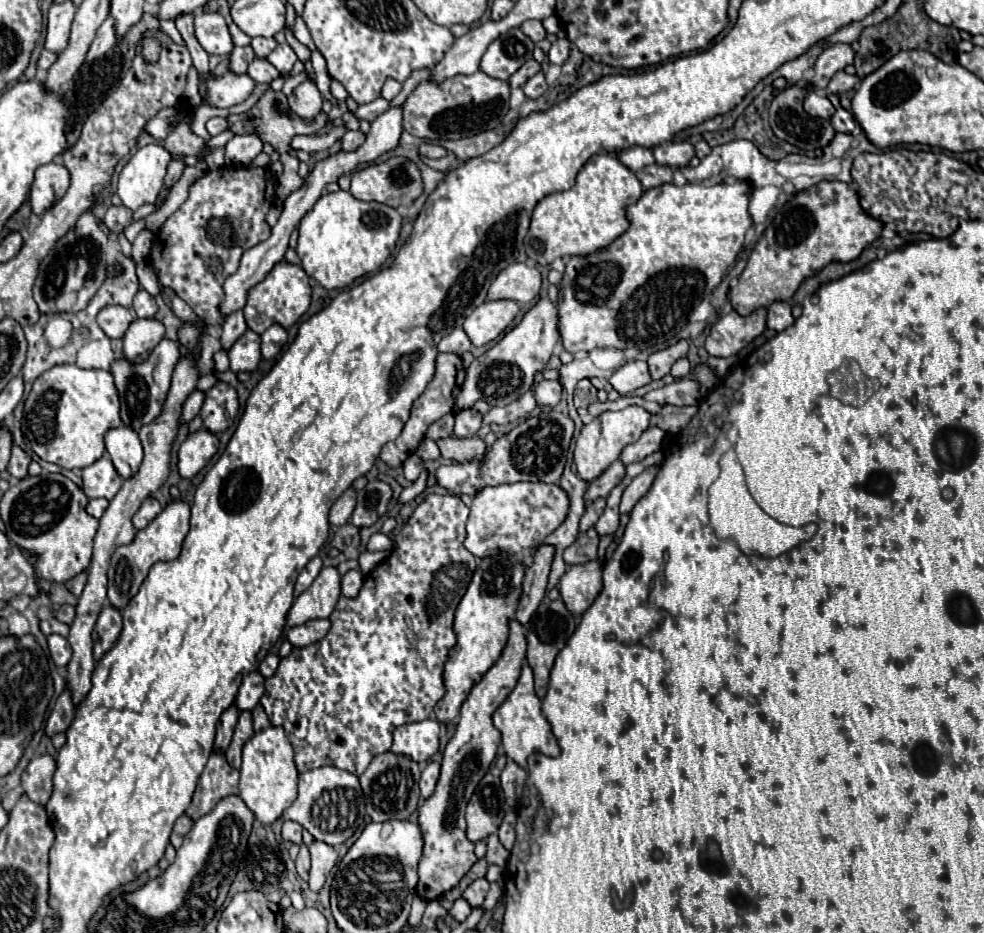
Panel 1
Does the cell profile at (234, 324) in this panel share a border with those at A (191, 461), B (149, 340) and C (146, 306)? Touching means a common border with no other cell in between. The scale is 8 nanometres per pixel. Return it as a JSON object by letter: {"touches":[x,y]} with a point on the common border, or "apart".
{"A":"apart","B":"apart","C":"apart"}

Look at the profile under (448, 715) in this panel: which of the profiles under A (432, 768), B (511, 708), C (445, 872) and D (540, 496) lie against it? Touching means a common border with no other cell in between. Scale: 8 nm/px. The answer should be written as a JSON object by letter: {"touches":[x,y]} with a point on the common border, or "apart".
{"A":"apart","B":"apart","C":{"touches":[486,672]},"D":{"touches":[500,550]}}

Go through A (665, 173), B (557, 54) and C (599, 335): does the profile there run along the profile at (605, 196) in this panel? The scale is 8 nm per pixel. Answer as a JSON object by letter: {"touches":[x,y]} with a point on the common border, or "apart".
{"A":{"touches":[639,181]},"B":"apart","C":{"touches":[615,237]}}

